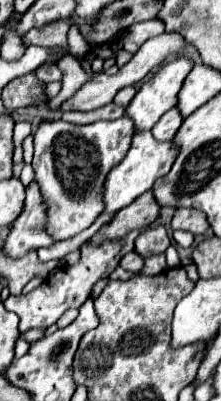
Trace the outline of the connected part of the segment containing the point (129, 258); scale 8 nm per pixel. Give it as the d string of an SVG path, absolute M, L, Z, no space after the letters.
M129 252L121 260L121 268L125 268L127 272L139 272L143 268L143 258L139 258L139 254L135 252Z

